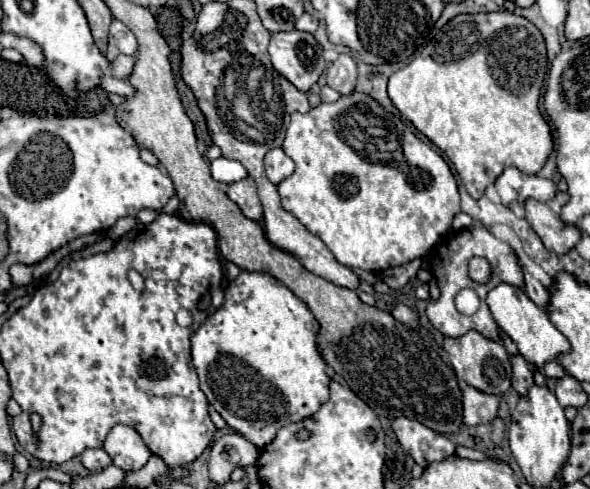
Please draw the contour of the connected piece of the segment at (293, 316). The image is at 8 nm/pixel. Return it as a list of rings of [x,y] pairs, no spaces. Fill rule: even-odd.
[[[242,272],[226,288],[224,306],[208,316],[192,334],[192,364],[202,392],[226,424],[254,446],[264,448],[276,438],[280,428],[310,418],[330,398],[330,376],[326,374],[326,362],[316,346],[318,330],[320,326],[308,306],[280,280],[266,272]]]

